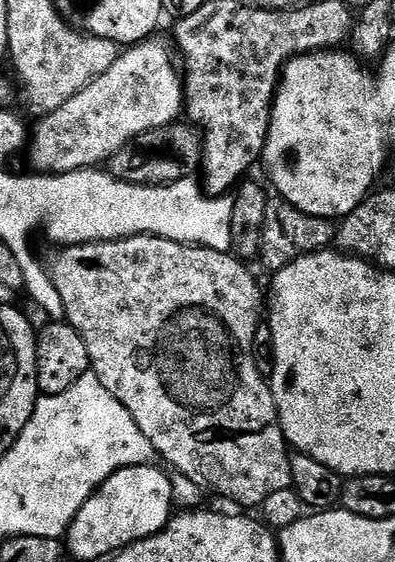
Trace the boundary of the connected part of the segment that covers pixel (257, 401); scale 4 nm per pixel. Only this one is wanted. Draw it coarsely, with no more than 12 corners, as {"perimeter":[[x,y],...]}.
{"perimeter":[[161,236],[50,263],[90,371],[169,469],[292,487],[260,284]]}

